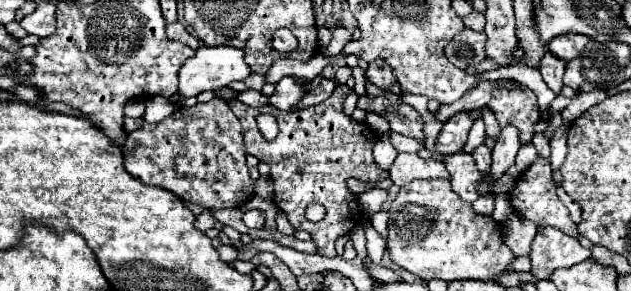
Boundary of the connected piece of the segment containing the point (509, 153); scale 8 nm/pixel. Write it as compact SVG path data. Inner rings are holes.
M506 125L496 141L496 147L492 149L492 165L490 165L488 177L486 175L480 177L478 195L492 195L494 193L490 189L490 183L496 181L498 177L502 177L514 165L514 157L518 153L518 149L520 149L518 129L514 129L514 125Z

